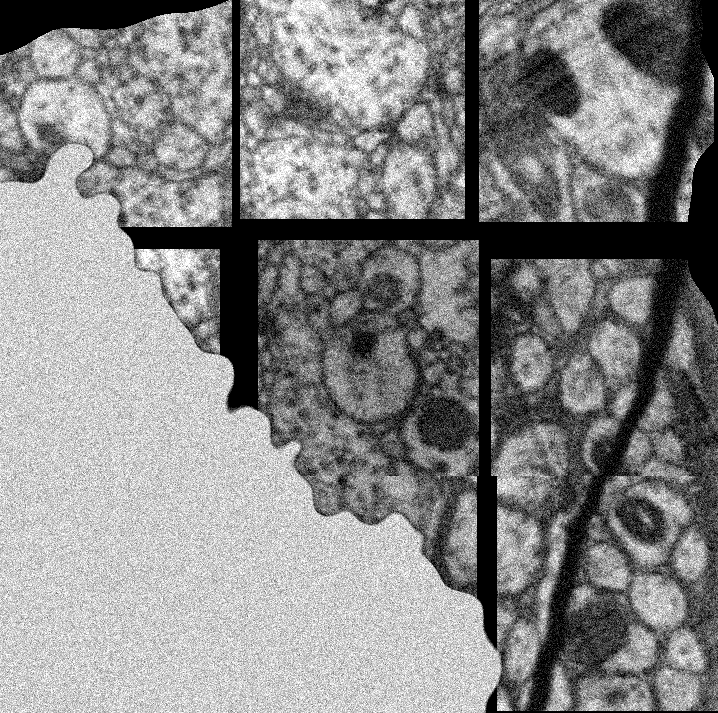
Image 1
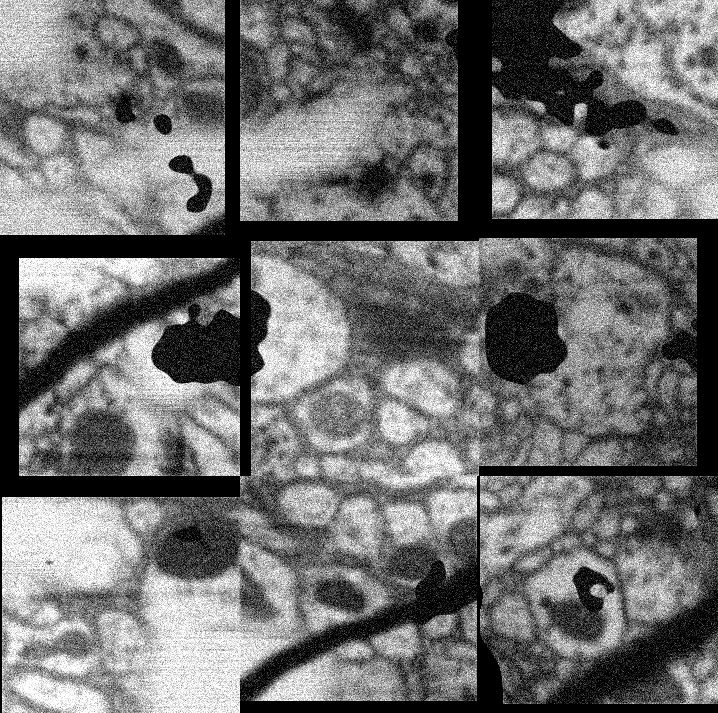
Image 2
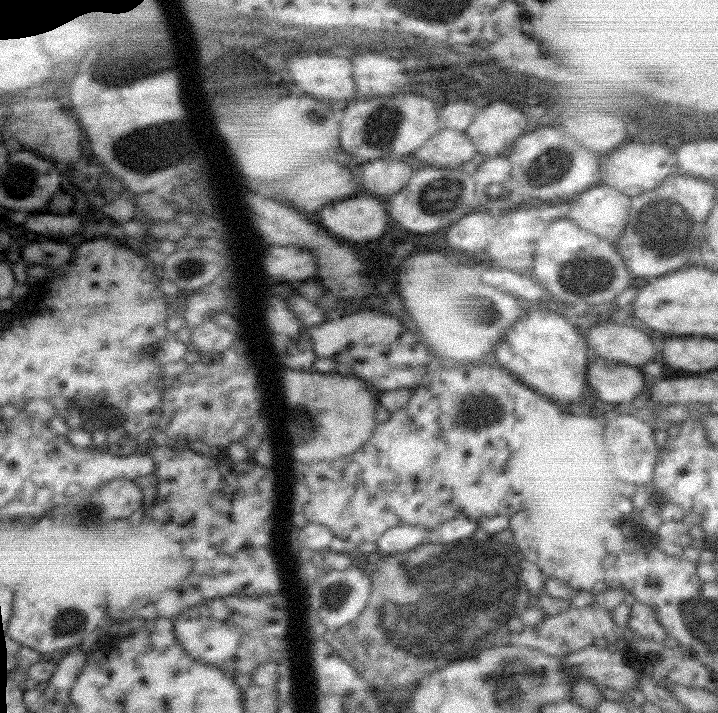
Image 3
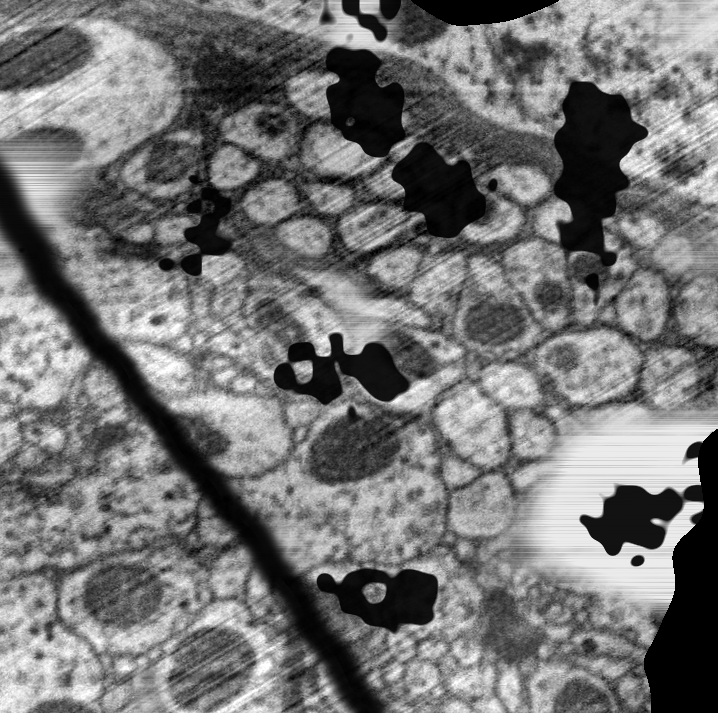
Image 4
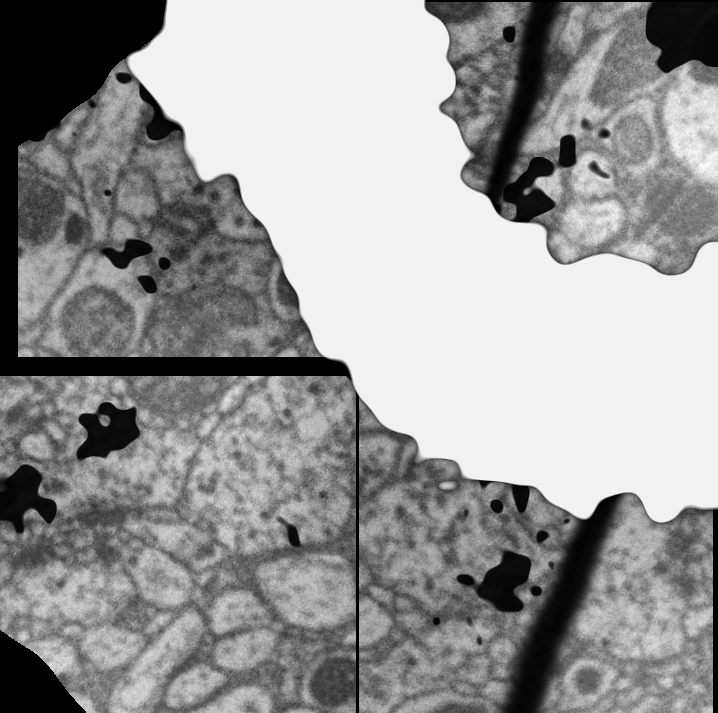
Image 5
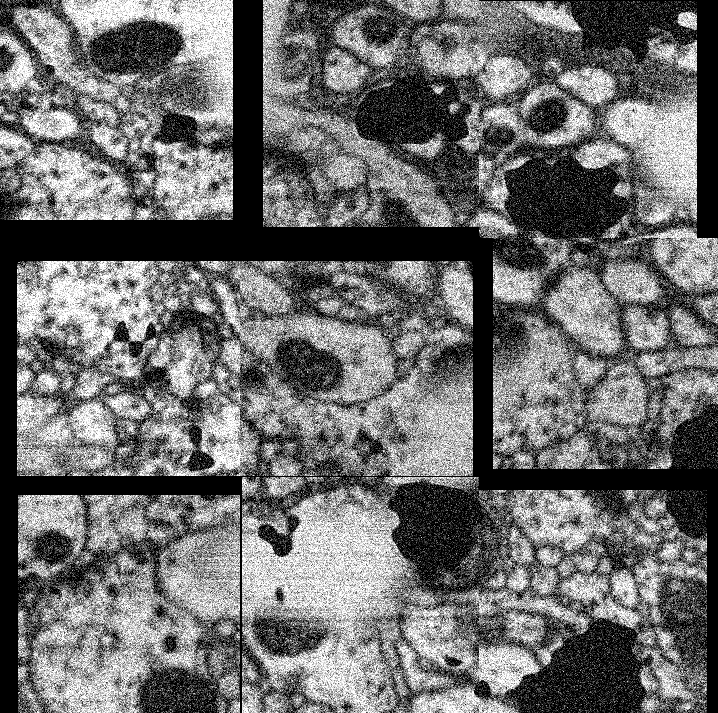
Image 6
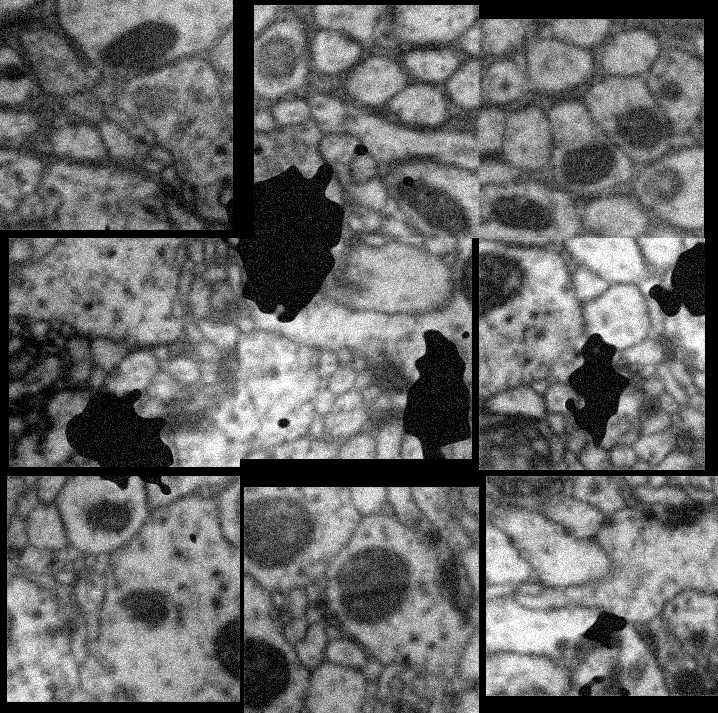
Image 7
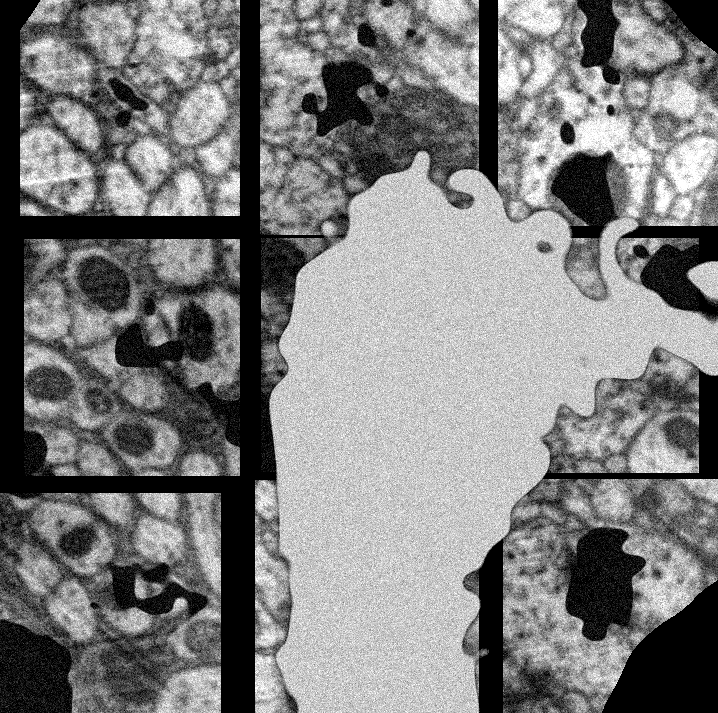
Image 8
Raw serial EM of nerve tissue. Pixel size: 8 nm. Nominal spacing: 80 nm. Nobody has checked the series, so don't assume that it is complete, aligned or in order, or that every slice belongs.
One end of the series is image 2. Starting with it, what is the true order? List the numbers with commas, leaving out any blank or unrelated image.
2, 7, 4, 6, 8, 3, 5, 1

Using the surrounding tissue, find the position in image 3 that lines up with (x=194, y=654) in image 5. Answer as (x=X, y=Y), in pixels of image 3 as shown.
(x=666, y=369)

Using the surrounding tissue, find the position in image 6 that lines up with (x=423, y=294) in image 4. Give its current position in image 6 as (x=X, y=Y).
(x=499, y=206)

